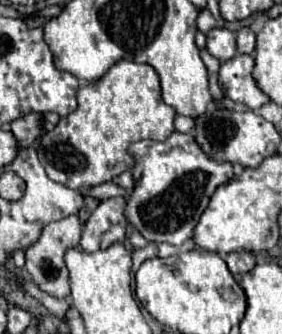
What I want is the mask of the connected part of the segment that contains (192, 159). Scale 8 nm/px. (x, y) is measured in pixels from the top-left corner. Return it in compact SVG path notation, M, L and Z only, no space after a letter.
M172 132L166 140L140 140L130 144L130 154L138 160L142 170L134 182L132 194L126 198L126 220L150 242L166 242L182 246L194 236L194 228L208 206L214 190L232 178L232 164L218 164L200 154L192 134Z

